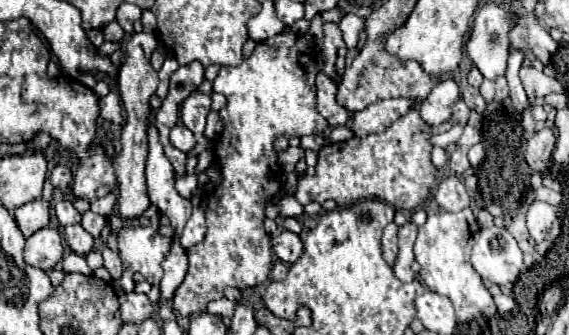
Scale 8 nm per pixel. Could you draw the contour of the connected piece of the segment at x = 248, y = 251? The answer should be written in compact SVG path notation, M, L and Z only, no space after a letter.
M289 26L255 46L255 52L245 58L239 66L223 66L213 82L213 92L221 92L227 98L225 108L219 110L223 120L223 130L213 142L215 162L221 170L221 186L217 186L207 198L205 218L207 218L207 234L205 240L187 250L189 270L183 284L175 290L173 310L181 316L203 314L211 300L219 300L225 296L225 288L255 288L265 282L271 266L273 266L273 250L267 232L263 230L265 222L265 206L267 202L281 190L283 170L277 164L277 152L273 148L279 136L305 136L305 134L325 134L329 130L329 122L317 112L317 88L307 84L307 64L315 60L315 46L307 42L303 34L295 34Z

